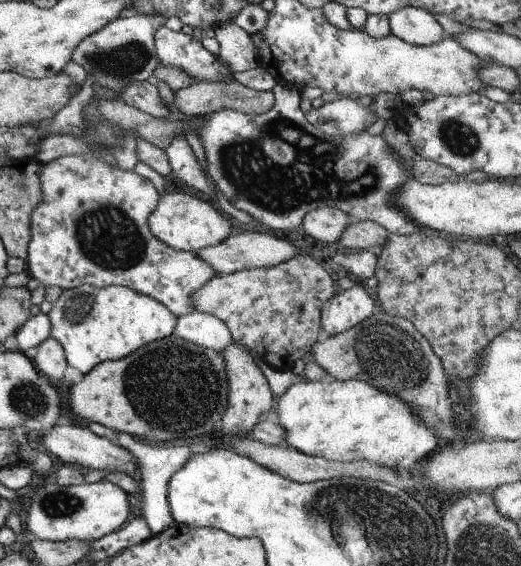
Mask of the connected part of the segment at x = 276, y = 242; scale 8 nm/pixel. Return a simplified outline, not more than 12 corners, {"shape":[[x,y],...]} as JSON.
{"shape":[[240,230],[196,253],[226,275],[299,256],[269,232]]}

